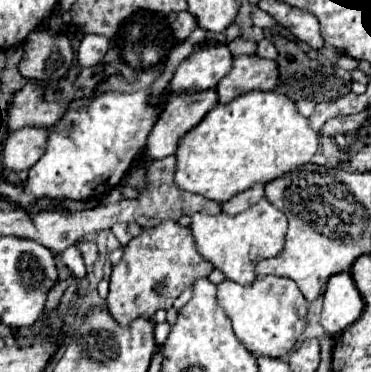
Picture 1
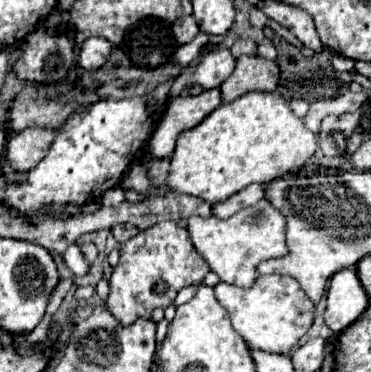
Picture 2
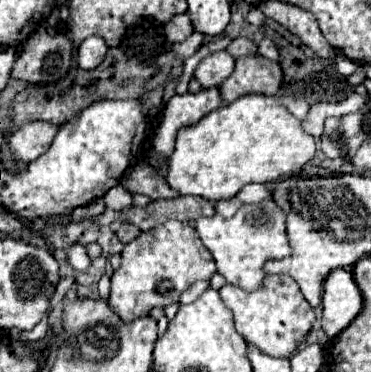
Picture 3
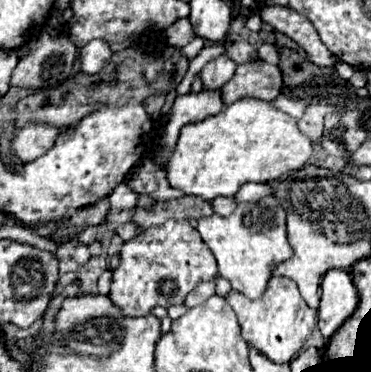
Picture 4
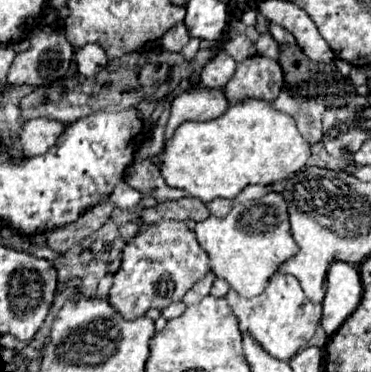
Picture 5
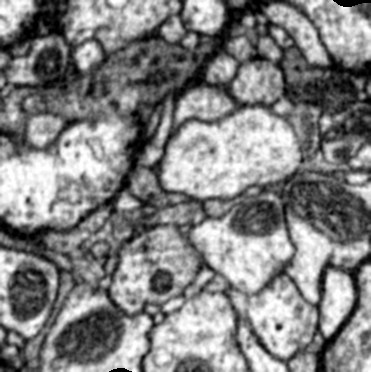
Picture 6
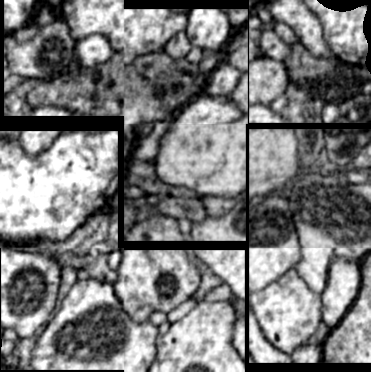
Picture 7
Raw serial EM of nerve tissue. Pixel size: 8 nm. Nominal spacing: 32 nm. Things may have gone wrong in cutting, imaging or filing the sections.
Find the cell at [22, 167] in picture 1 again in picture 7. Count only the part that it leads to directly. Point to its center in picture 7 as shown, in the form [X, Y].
[36, 136]

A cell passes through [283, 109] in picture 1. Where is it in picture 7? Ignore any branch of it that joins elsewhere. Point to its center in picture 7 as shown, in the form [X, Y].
[223, 153]

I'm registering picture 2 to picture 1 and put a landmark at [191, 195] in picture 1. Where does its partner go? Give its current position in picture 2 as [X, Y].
[187, 196]

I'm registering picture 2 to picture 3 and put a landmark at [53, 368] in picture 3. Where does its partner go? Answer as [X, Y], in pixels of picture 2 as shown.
[54, 371]

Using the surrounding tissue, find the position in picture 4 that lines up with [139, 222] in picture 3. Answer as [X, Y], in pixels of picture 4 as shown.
[139, 220]

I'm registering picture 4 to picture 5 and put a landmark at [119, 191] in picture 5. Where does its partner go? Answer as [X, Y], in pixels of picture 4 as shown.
[120, 193]

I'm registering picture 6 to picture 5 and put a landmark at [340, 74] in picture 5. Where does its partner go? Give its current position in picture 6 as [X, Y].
[339, 79]

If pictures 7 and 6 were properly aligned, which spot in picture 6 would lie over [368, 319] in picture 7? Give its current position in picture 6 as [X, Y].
[365, 331]

